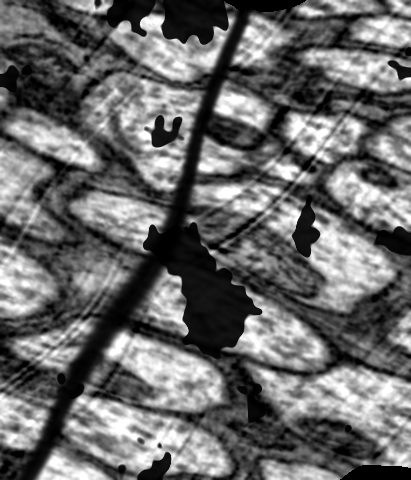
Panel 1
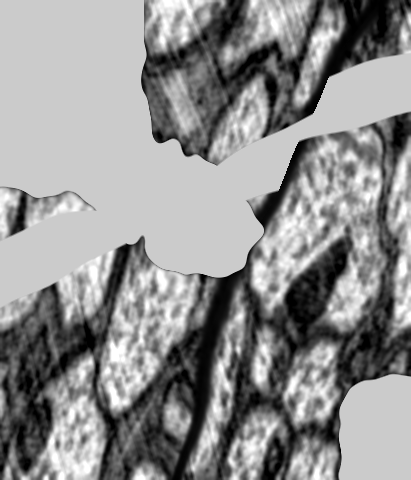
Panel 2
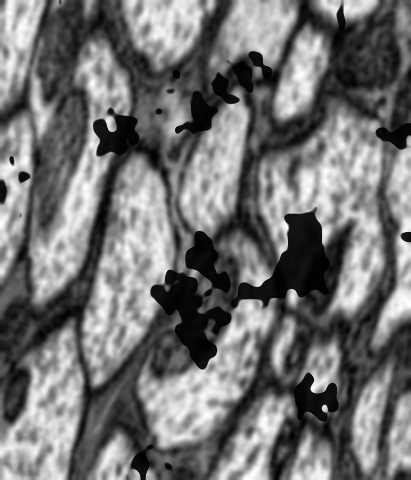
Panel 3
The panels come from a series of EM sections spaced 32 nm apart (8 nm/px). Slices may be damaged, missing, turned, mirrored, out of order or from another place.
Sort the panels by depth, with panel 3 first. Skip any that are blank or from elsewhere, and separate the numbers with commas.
3, 2, 1

